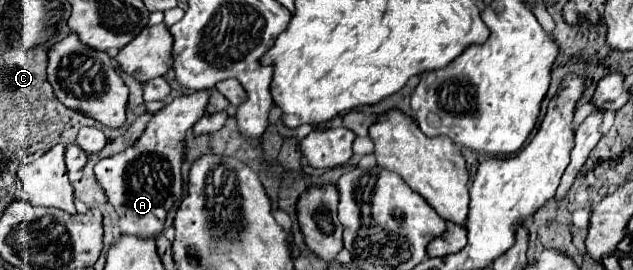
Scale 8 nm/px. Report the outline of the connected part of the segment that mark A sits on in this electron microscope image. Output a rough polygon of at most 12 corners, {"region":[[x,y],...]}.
{"region":[[210,90],[178,96],[94,166],[126,234],[182,198],[182,144]]}

